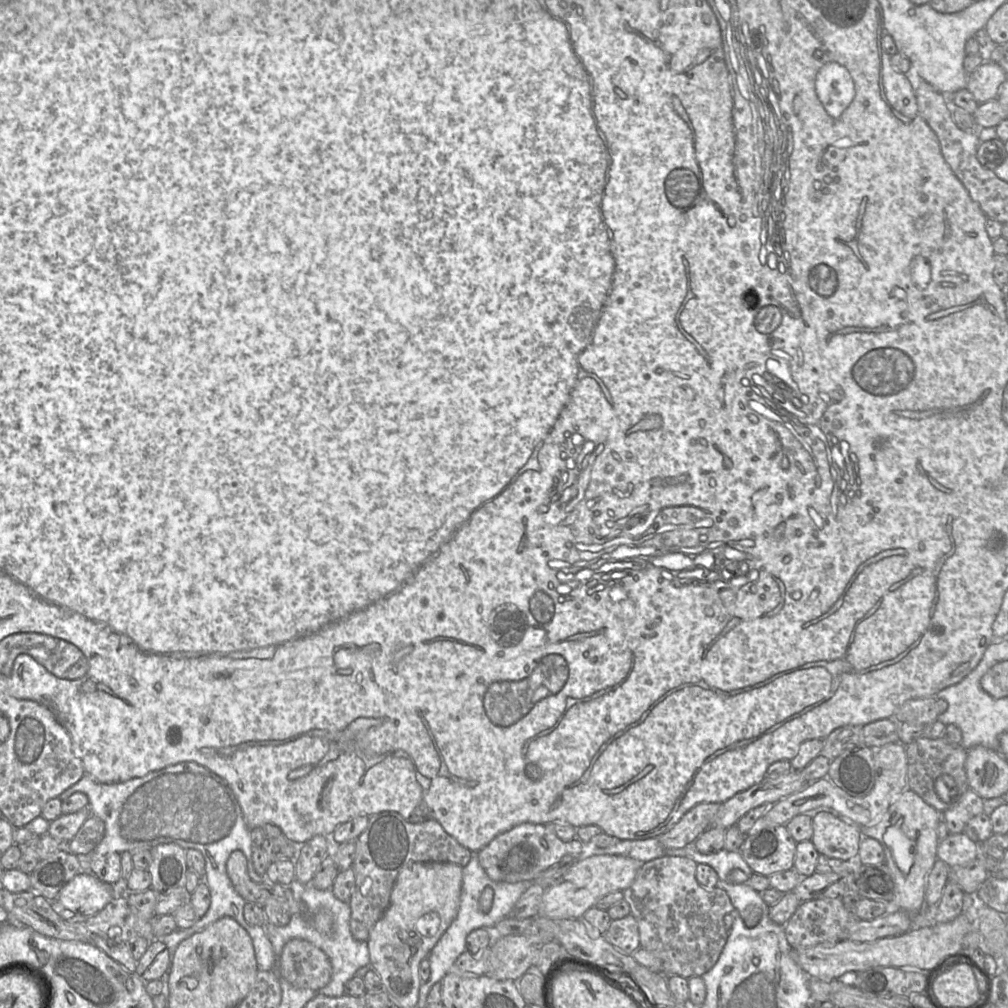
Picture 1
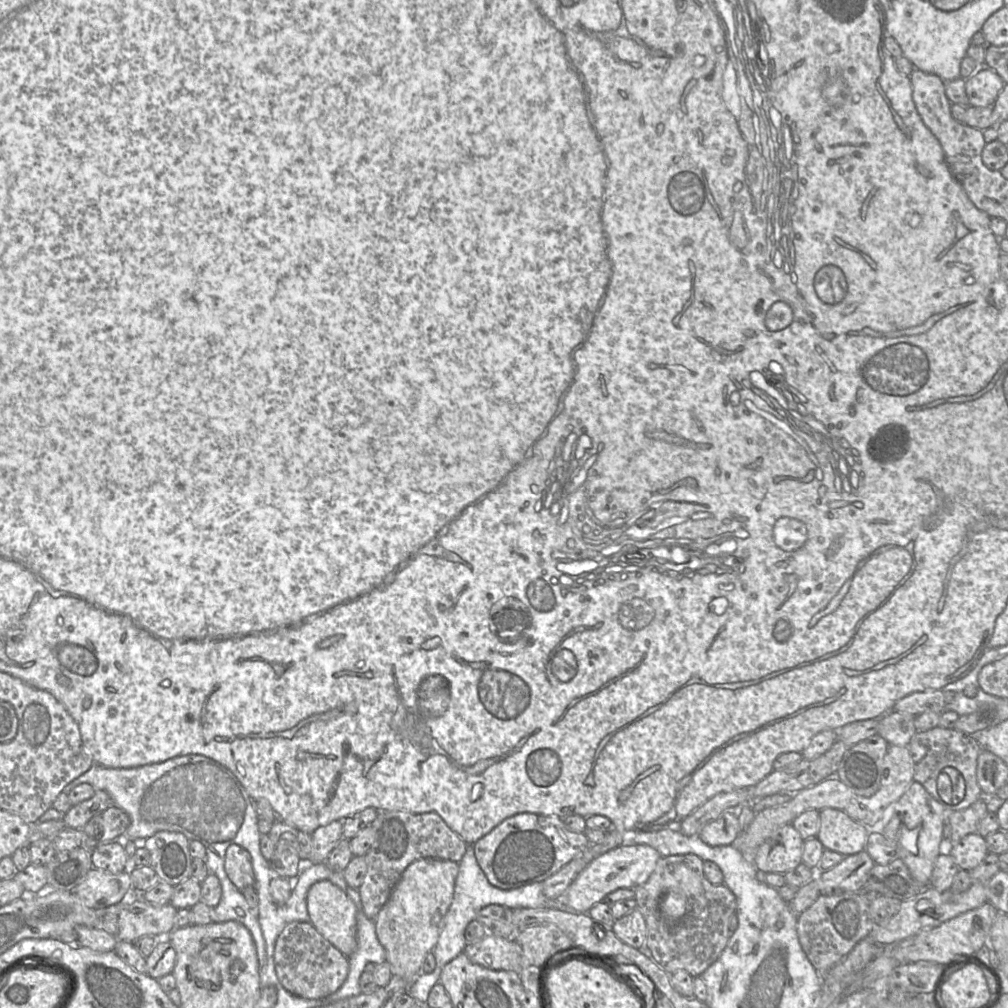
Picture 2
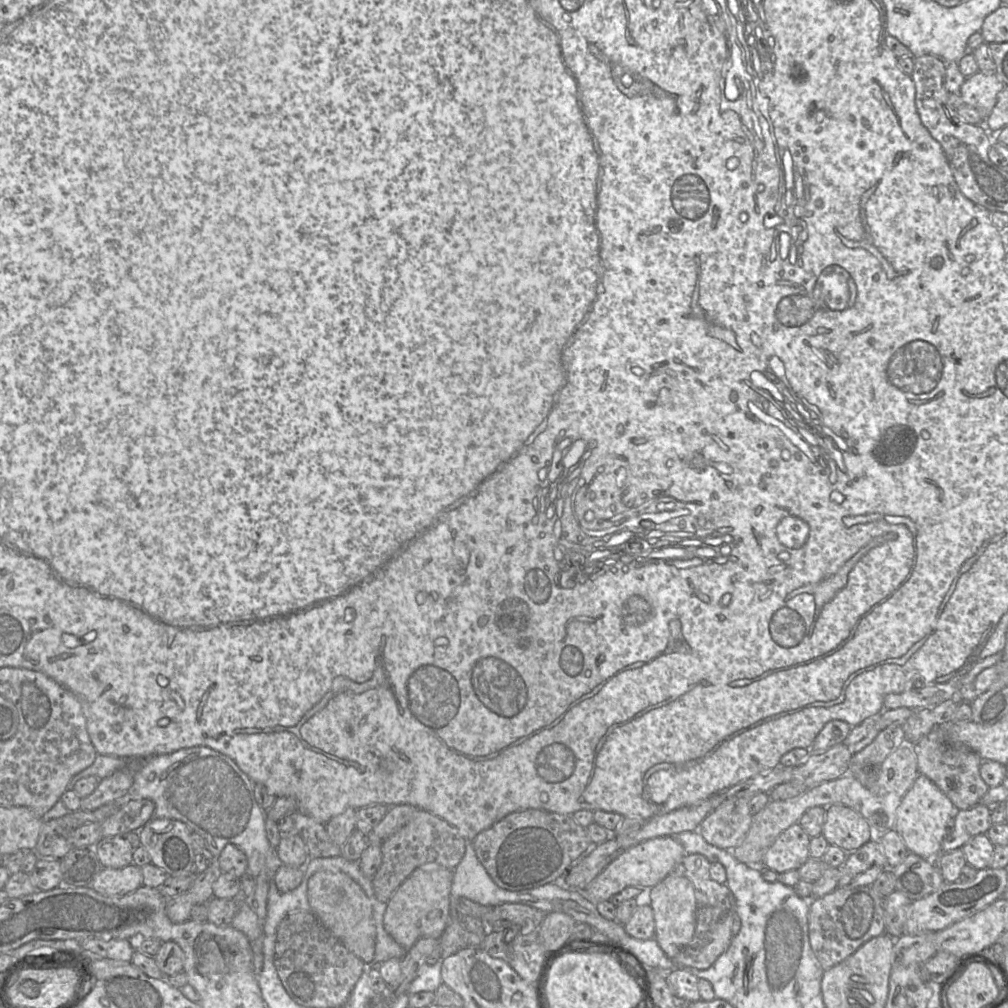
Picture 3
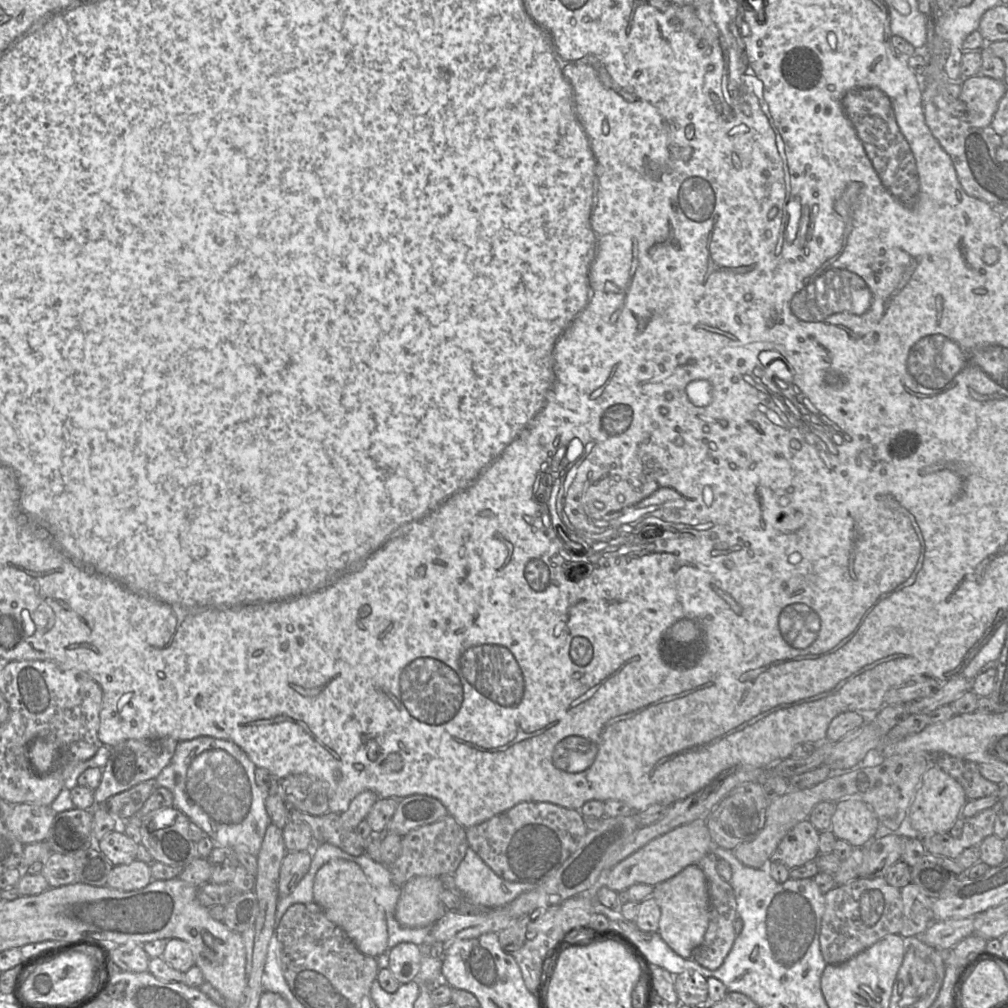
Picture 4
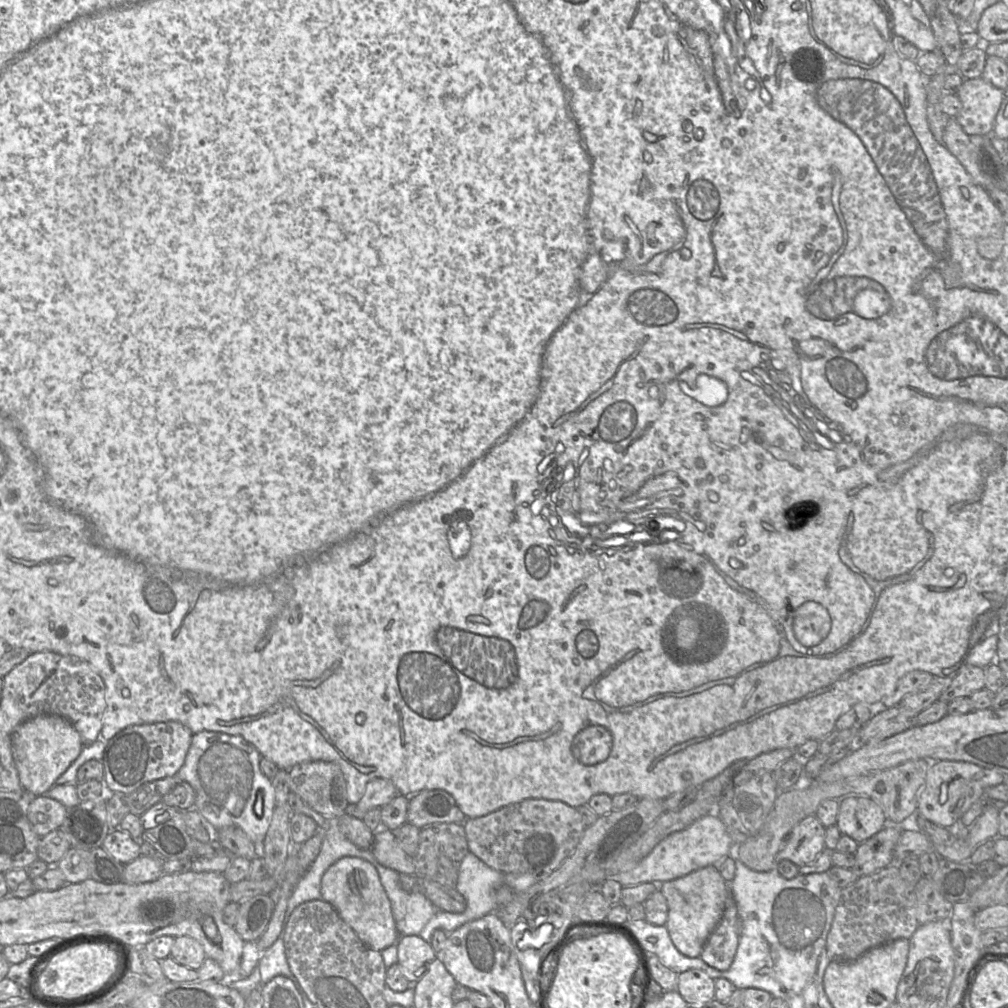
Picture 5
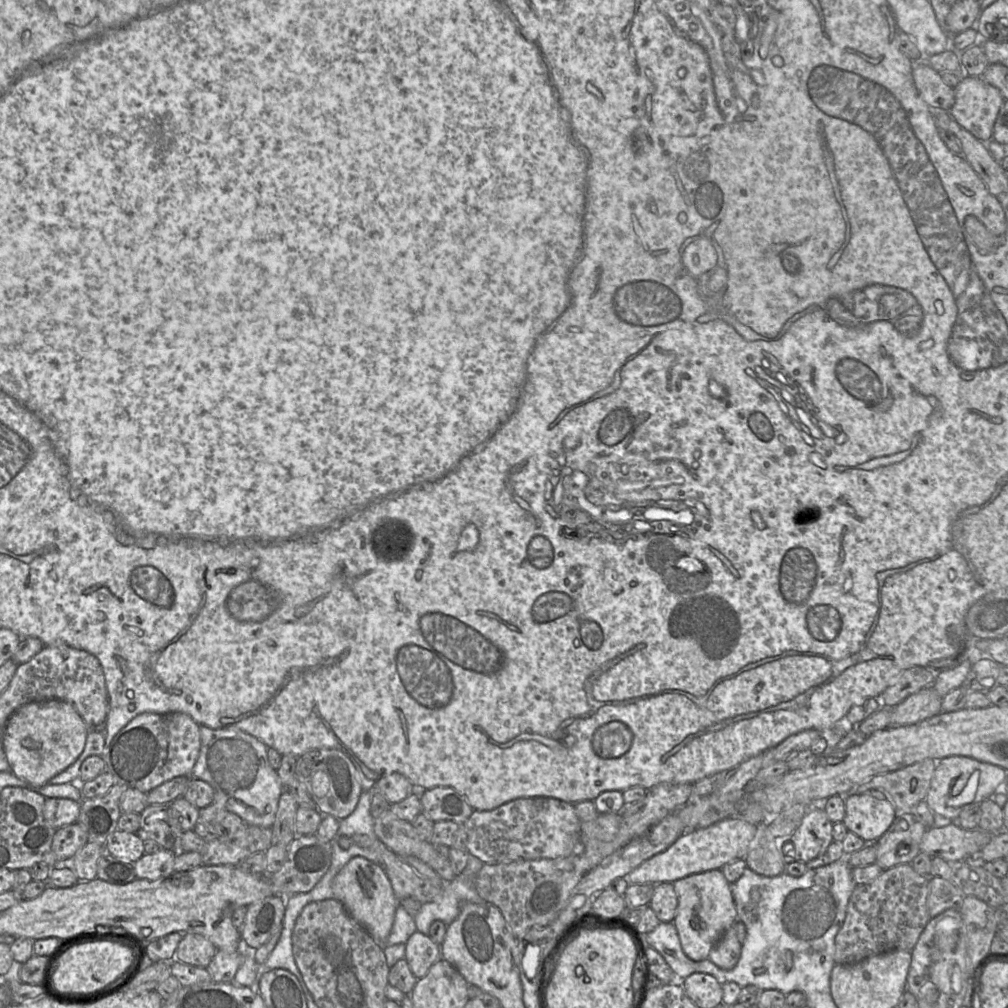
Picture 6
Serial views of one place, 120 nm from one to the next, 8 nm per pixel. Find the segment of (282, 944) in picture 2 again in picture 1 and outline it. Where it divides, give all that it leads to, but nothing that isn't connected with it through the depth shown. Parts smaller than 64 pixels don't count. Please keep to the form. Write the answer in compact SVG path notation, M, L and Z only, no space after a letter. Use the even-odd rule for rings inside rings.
M294 938L284 945L279 965L281 976L297 988L319 990L332 976L328 956L303 939Z

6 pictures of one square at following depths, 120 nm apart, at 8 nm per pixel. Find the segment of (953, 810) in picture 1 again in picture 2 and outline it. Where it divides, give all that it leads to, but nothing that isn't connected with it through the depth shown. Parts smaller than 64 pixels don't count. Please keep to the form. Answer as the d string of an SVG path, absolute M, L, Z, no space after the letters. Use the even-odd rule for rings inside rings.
M981 797L969 807L949 812L950 844L956 843L970 833L976 833L981 820L987 814L986 797Z

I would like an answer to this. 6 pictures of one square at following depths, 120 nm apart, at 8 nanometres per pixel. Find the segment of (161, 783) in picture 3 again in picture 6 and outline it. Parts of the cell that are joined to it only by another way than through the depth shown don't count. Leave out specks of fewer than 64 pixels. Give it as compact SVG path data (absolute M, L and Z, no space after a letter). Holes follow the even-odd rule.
M199 725L199 732L201 747L191 776L207 782L214 789L212 805L238 815L247 825L271 828L284 788L276 770L269 764L268 747L254 736L240 730L212 729Z

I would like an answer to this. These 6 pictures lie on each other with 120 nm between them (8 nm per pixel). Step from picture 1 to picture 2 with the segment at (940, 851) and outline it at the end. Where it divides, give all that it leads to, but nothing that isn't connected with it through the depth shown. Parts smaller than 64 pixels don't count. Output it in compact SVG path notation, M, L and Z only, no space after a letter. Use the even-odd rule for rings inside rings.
M976 832L947 845L941 853L948 853L960 869L970 871L984 860L988 849L985 837Z

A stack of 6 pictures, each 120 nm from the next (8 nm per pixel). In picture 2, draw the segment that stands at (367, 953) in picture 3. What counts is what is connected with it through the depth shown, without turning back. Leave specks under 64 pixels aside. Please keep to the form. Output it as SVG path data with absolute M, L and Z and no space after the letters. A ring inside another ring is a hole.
M329 880L314 883L307 893L310 922L333 946L349 957L357 948L357 909L348 895Z

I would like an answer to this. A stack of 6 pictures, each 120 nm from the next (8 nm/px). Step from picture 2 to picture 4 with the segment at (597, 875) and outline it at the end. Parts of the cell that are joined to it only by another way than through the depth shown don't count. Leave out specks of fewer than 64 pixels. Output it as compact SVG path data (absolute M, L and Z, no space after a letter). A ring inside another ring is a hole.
M697 819L681 825L653 840L621 860L607 871L600 884L619 892L634 884L655 886L679 872L685 867L697 864L702 857L711 852L713 841L710 836L706 819Z

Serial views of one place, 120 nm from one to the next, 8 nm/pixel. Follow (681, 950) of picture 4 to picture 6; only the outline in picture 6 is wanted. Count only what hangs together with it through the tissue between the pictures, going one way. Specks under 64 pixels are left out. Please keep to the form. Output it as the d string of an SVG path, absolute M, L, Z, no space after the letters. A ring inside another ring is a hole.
M719 869L691 874L672 884L678 898L673 924L677 929L682 949L694 961L706 960L723 933L738 920L731 883Z

